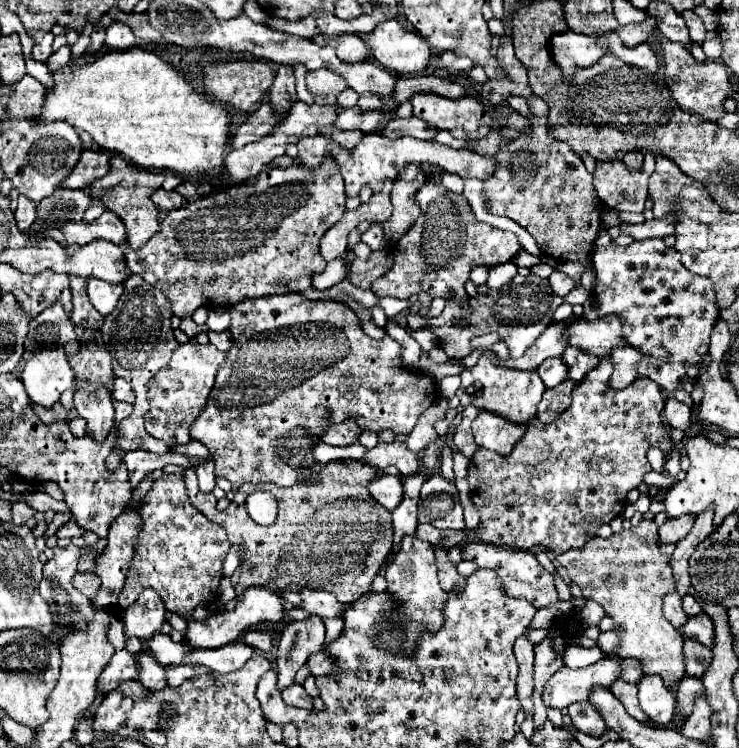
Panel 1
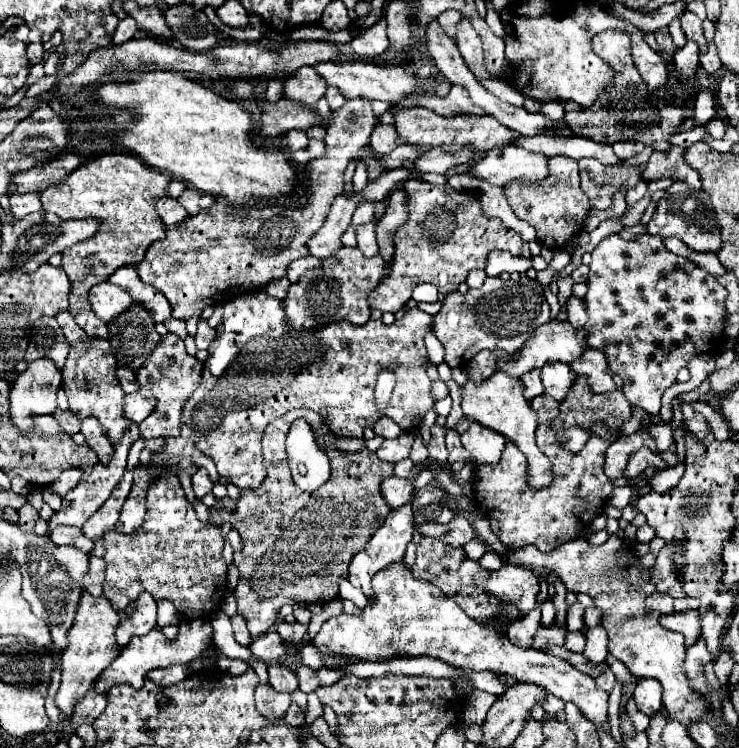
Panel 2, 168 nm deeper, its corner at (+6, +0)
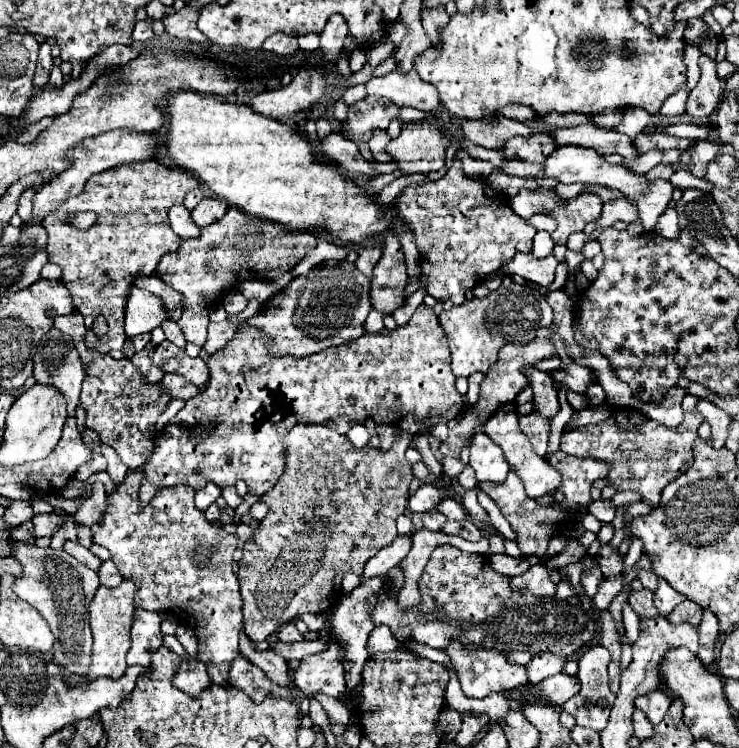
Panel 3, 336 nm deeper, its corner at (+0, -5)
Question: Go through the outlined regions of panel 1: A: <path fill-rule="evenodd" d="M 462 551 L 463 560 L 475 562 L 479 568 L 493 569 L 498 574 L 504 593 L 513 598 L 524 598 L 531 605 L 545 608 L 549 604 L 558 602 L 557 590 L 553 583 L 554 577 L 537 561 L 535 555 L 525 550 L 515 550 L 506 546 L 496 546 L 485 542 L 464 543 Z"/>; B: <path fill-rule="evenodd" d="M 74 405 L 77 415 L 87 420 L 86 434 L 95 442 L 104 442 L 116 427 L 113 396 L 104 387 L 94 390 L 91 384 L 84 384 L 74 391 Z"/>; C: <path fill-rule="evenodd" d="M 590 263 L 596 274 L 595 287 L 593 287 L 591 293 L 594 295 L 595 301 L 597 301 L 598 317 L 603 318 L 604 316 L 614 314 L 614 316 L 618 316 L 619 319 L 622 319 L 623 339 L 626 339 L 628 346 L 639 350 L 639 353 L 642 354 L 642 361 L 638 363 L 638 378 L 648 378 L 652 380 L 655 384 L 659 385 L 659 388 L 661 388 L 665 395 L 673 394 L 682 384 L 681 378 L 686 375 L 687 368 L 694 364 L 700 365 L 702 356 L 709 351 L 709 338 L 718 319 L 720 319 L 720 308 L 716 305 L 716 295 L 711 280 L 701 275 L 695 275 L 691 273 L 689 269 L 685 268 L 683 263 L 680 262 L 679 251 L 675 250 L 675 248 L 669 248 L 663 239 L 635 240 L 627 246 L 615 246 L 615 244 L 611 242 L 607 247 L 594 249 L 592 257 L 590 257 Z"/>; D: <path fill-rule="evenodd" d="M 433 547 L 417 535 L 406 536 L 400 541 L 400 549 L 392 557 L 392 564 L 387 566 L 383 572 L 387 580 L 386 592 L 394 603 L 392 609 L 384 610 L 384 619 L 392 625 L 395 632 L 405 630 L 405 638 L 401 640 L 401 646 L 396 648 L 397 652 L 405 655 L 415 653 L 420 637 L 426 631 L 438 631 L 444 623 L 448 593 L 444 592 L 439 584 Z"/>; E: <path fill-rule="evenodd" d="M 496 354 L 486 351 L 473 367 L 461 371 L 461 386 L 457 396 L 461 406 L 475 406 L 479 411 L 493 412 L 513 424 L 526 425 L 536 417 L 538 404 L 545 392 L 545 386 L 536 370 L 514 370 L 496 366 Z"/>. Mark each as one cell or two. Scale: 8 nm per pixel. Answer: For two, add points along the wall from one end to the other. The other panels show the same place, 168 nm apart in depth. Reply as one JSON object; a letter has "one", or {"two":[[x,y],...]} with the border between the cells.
{"A":"one","B":"one","C":"one","D":"one","E":"one"}

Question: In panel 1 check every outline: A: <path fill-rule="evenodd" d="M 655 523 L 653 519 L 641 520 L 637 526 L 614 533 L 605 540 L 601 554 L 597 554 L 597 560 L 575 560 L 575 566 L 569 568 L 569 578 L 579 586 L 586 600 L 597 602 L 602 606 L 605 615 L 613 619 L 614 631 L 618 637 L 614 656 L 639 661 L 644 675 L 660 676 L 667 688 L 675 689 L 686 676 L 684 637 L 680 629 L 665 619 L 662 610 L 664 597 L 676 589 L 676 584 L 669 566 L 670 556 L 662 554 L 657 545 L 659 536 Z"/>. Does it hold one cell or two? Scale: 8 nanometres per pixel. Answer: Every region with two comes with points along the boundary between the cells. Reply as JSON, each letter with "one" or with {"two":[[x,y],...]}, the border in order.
{"A":"one"}

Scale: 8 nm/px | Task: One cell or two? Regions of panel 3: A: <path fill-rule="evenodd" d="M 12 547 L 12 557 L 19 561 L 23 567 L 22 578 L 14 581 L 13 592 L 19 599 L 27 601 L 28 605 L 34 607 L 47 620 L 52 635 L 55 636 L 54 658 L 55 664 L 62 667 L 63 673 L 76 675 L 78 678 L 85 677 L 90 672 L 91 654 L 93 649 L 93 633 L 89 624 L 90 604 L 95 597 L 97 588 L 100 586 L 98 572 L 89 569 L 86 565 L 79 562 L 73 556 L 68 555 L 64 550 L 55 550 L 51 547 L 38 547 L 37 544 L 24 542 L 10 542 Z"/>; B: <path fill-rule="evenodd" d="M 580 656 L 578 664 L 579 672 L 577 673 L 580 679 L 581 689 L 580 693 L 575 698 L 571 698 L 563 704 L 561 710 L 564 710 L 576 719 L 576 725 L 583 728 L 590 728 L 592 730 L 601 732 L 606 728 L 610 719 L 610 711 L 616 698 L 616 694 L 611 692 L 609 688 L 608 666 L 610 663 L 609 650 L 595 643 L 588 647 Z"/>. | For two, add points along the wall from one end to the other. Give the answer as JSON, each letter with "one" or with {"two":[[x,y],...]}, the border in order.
{"A":"one","B":"one"}

